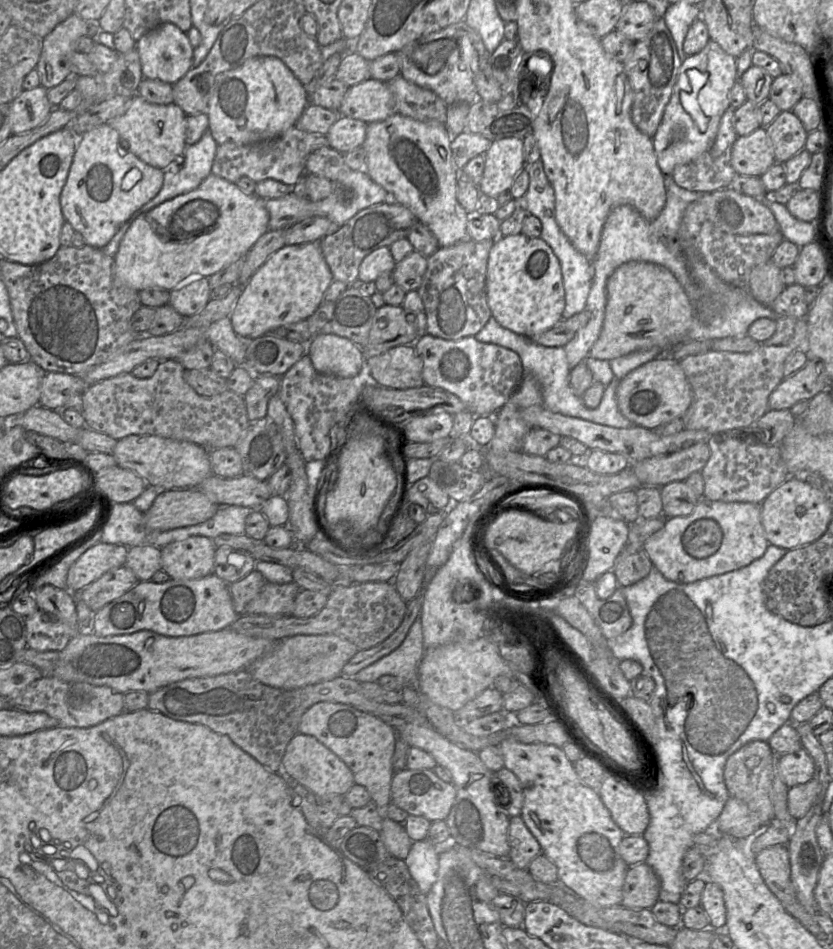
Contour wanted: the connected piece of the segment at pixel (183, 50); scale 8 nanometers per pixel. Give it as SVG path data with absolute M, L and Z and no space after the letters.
M164 23L136 43L145 79L175 84L192 68L193 50L186 33Z

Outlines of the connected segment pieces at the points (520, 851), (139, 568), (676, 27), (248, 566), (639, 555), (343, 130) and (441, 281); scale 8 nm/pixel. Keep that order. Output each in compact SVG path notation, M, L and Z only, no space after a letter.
M520 816L509 819L508 841L508 858L520 869L527 869L530 862L541 854L540 844Z
M151 545L128 548L125 566L139 581L149 581L161 569L161 549Z
M680 1L670 4L662 17L676 43L680 60L683 62L687 55L684 51L684 41L692 23L701 18L700 5Z
M220 546L215 550L213 574L231 584L247 576L255 565L256 560L248 552Z
M625 545L612 570L618 585L626 587L645 578L652 568L653 564L644 548L636 552L628 552Z
M339 116L326 134L328 146L342 154L362 146L367 126L368 124L361 120Z
M467 238L453 246L439 248L427 257L427 269L417 290L425 308L427 334L453 341L475 336L492 317L486 293L486 272L490 250L494 243L495 240L476 242Z

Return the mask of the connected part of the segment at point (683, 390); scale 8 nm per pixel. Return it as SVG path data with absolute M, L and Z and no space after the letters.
M662 356L636 368L620 379L617 401L621 413L634 426L655 429L675 418L682 418L692 402L692 390L679 361Z

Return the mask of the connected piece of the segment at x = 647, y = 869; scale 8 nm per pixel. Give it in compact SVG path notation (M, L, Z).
M643 862L629 866L621 906L629 909L651 909L659 900L659 891L660 880L648 864Z

